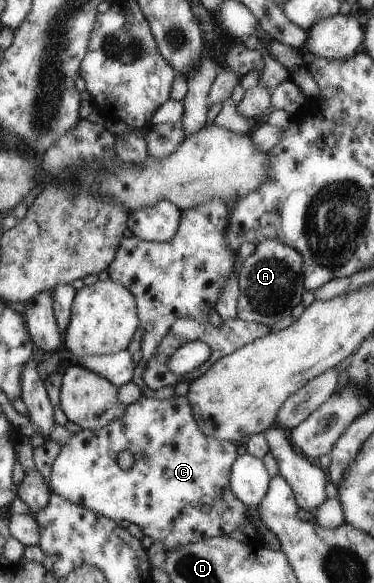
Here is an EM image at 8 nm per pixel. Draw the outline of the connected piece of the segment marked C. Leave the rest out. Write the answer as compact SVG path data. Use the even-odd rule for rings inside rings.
M174 395L165 400L140 396L126 407L123 417L111 421L104 428L95 431L73 428L72 434L60 448L51 465L47 482L50 492L72 505L89 509L116 523L123 520L137 525L143 536L151 538L152 543L163 543L165 553L179 545L195 543L205 537L227 536L243 523L259 519L256 509L247 509L229 489L230 467L235 461L235 444L205 435L196 425L185 396ZM119 451L129 451L135 459L127 471L123 471L115 461Z

